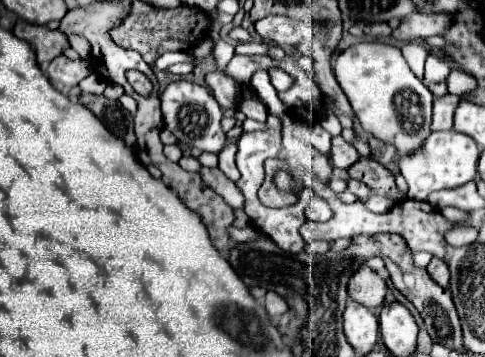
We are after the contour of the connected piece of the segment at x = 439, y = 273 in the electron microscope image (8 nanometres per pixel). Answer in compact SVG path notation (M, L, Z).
M432 257L430 265L428 265L428 273L432 275L432 279L436 283L440 283L442 287L448 287L450 285L450 269L446 267L446 263L438 257Z

